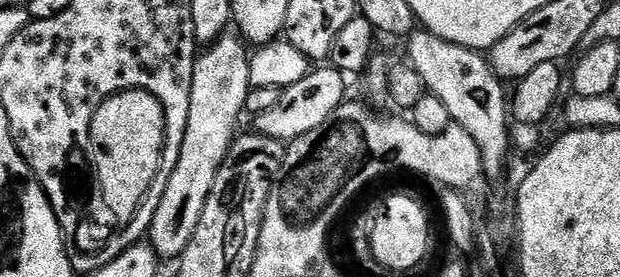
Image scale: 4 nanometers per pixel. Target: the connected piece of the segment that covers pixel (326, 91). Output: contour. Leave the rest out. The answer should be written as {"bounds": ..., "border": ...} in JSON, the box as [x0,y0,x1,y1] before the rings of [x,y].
{"bounds":[256,66,347,142],"border":[[[329,66],[322,67],[319,72],[310,70],[295,85],[281,89],[280,102],[276,102],[276,106],[272,106],[272,110],[264,110],[264,114],[256,117],[257,135],[269,140],[289,142],[308,134],[308,130],[316,130],[316,126],[324,126],[324,122],[328,122],[328,118],[333,116],[334,111],[342,107],[344,103],[342,95],[346,92],[347,81],[342,73]]]}

